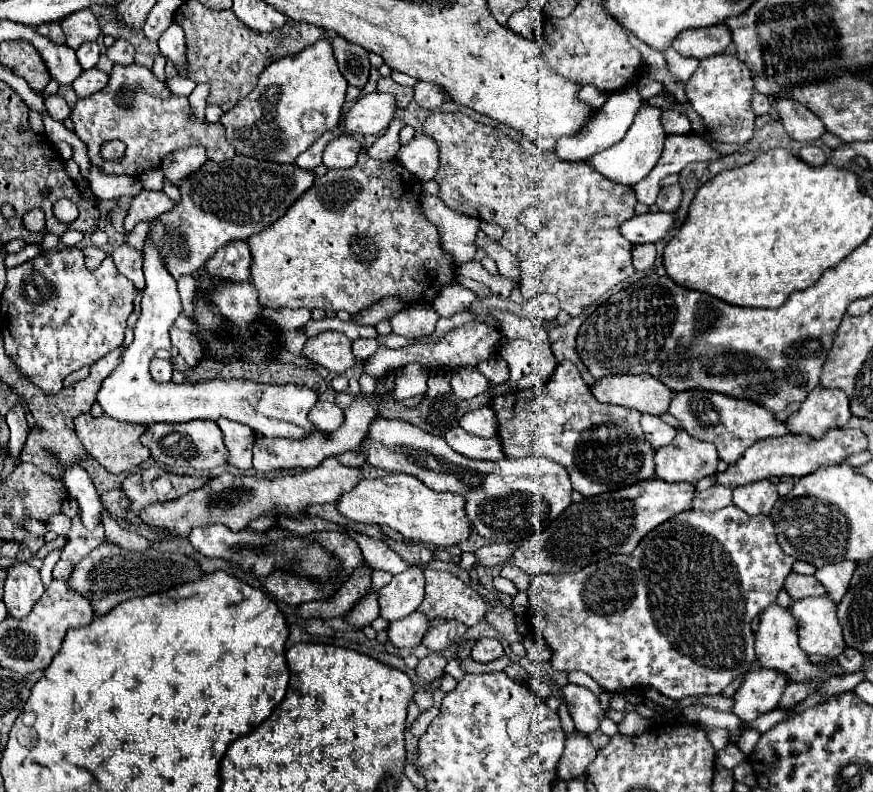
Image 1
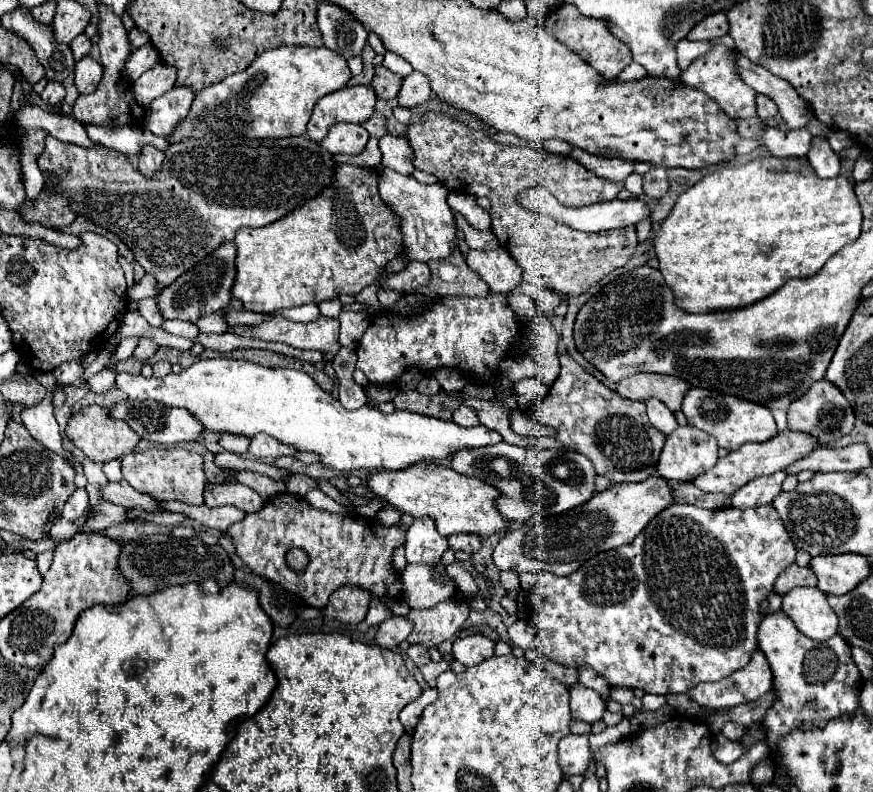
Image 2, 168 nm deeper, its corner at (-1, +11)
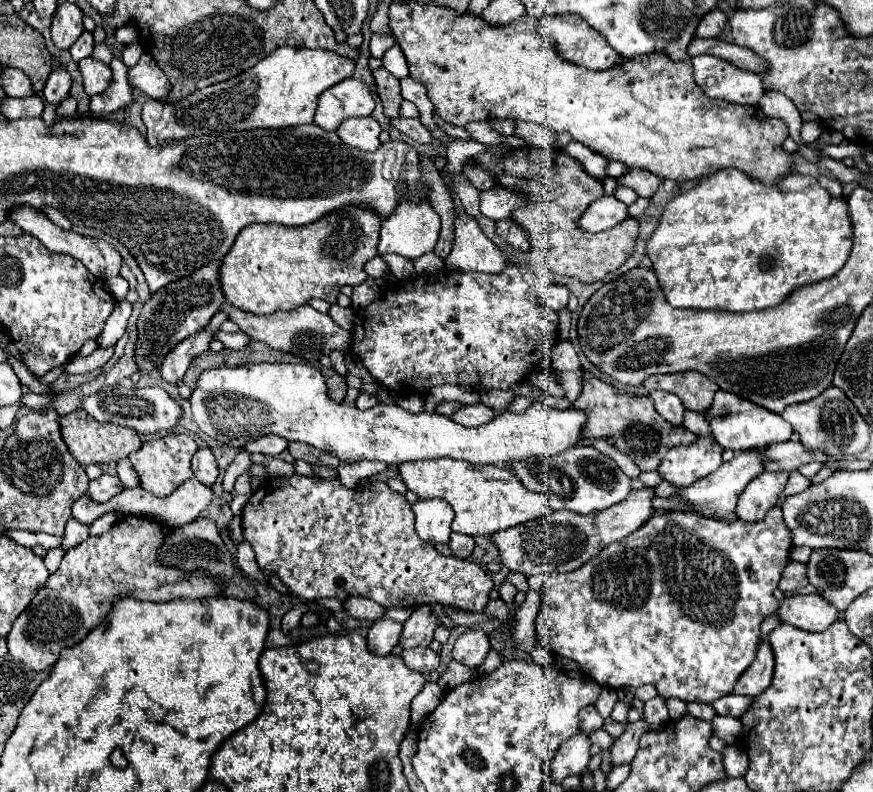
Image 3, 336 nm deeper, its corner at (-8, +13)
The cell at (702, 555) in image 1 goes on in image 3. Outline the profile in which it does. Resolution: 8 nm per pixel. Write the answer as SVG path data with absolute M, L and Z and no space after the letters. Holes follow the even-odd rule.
M780 507L770 509L770 515L766 515L764 521L758 523L730 523L722 525L720 521L704 521L702 517L694 517L694 513L664 513L664 515L652 515L638 531L628 535L622 541L616 541L608 547L604 547L594 559L590 559L580 569L574 569L570 573L552 573L546 579L546 585L542 589L542 607L536 619L536 637L538 643L548 651L556 653L560 657L572 659L580 665L580 669L592 677L598 685L608 689L620 689L620 687L632 687L638 689L642 685L654 685L658 695L664 699L676 697L686 703L698 701L698 703L712 703L724 695L730 695L734 689L736 679L746 671L746 667L754 661L756 647L760 643L760 623L778 611L778 599L774 597L774 589L778 587L782 569L790 561L790 531L784 525ZM644 559L648 561L648 579L644 579Z

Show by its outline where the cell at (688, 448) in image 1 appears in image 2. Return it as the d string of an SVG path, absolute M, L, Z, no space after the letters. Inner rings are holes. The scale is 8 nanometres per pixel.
M693 425L677 427L665 439L657 461L657 473L669 481L693 481L717 463L717 451L715 437Z

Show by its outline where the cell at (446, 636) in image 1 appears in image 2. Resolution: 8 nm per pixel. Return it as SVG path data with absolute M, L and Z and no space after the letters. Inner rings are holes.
M447 599L439 603L439 607L409 611L409 619L415 623L415 629L407 637L407 641L425 647L437 647L457 633L457 629L465 623L467 615L469 605L455 599Z

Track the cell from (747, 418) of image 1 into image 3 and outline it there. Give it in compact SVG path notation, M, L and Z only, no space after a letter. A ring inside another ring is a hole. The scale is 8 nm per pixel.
M728 391L716 393L712 409L706 411L706 419L712 427L714 439L722 445L722 449L732 449L732 451L758 449L768 443L788 441L790 435L794 433L792 425L788 421L784 421L780 415L770 413L768 409L762 409L760 405L754 405L752 401L746 401L746 399L742 399L734 393L728 393Z

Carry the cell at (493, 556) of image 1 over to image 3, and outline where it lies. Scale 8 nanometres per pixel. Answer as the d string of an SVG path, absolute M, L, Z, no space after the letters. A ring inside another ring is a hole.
M452 533L448 547L450 547L450 551L452 551L454 557L458 557L458 559L464 559L466 557L468 559L472 555L472 551L474 551L474 539L470 535Z

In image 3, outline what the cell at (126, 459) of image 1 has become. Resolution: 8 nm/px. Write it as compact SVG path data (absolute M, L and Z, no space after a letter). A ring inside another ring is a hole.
M76 409L68 415L60 415L58 423L60 423L62 441L66 443L68 451L78 461L78 465L82 465L82 467L86 467L90 463L106 465L110 461L126 459L134 449L138 449L138 445L142 445L138 433L134 433L134 429L126 429L120 425L102 425L102 423L94 421L92 417L86 417L86 413L82 413L82 409Z

